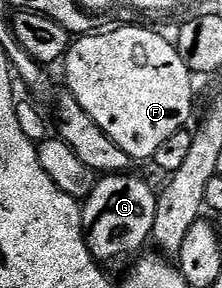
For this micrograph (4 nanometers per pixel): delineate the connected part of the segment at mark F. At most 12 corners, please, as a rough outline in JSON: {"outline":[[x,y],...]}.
{"outline":[[149,28],[78,36],[67,91],[135,162],[193,116],[194,73]]}

